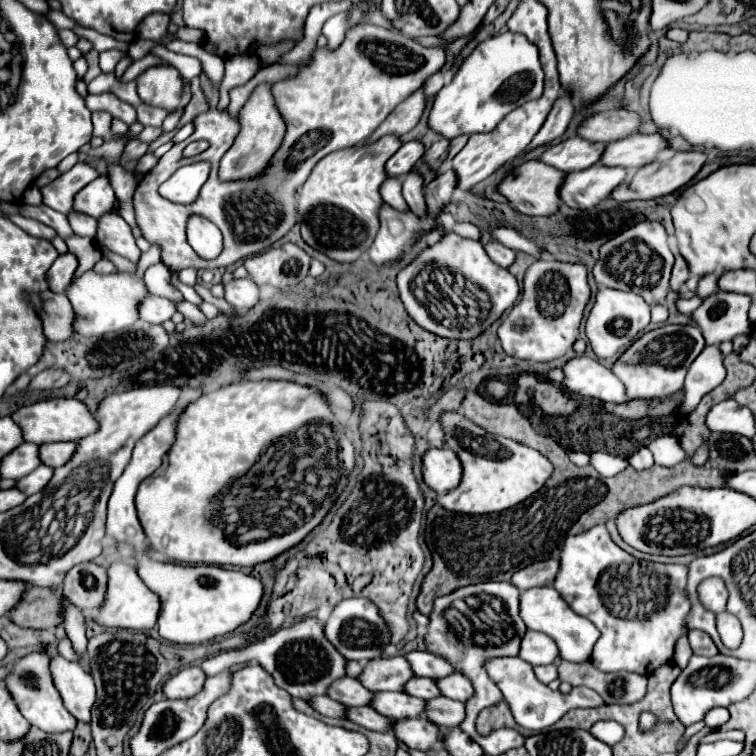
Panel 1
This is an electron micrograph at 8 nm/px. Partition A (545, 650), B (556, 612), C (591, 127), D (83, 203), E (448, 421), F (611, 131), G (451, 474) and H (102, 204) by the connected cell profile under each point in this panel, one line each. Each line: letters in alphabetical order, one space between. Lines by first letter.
A
B
C F
D H
E
G

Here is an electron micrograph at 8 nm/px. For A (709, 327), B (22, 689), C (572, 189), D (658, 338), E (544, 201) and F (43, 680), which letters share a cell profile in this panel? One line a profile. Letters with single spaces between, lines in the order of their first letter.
A
B F
C
D
E

